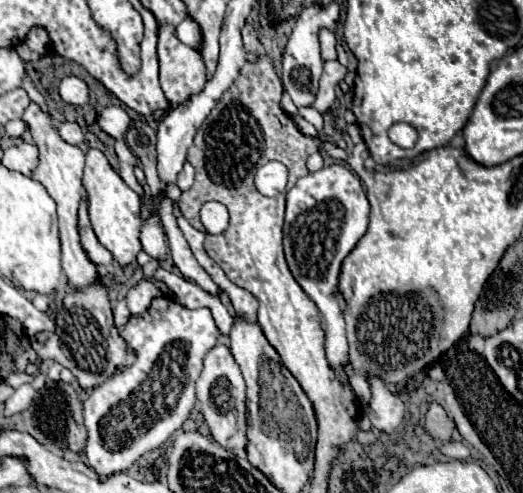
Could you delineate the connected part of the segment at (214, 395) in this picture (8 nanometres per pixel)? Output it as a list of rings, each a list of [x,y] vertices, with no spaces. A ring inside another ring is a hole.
[[[216,344],[206,354],[204,370],[196,380],[196,396],[202,402],[204,420],[210,426],[214,440],[220,446],[236,448],[242,454],[246,448],[246,384],[228,346]]]

